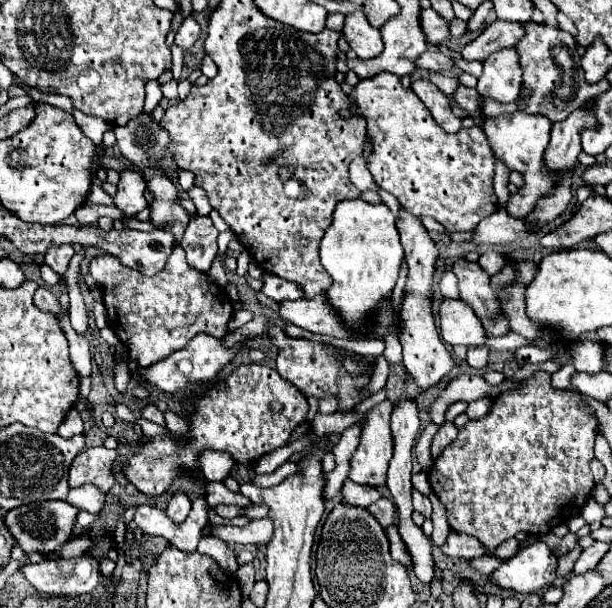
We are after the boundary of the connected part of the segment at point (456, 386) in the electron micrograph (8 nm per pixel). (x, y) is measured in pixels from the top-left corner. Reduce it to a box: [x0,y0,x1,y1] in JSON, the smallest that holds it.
[431,374,519,424]

